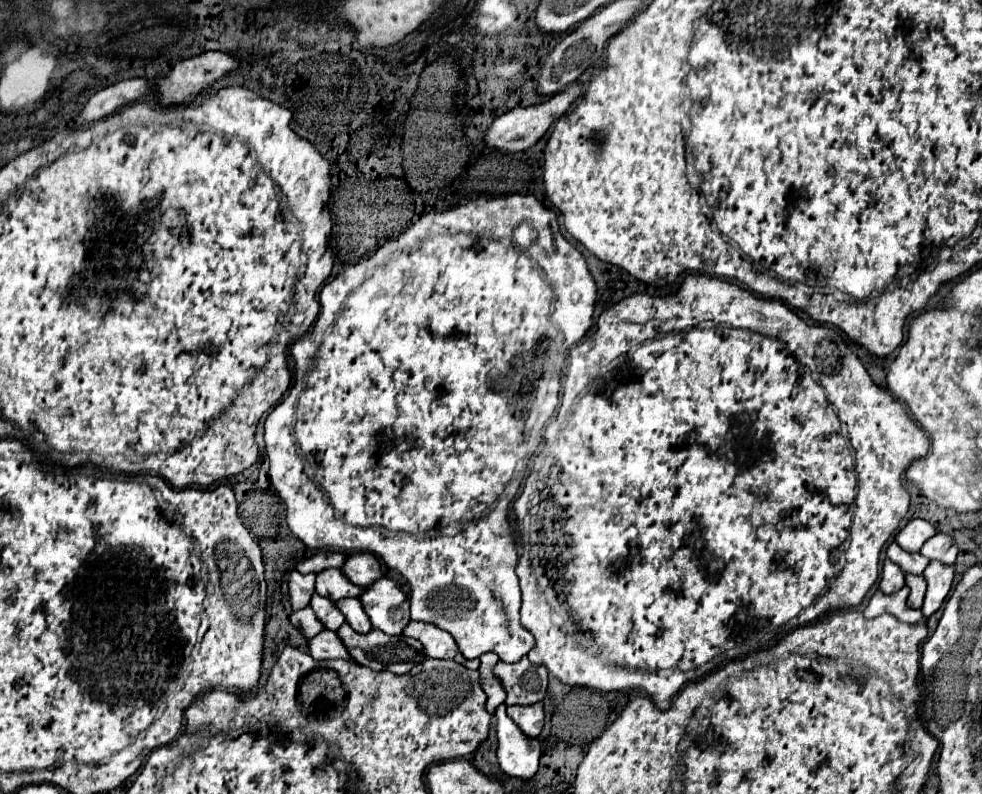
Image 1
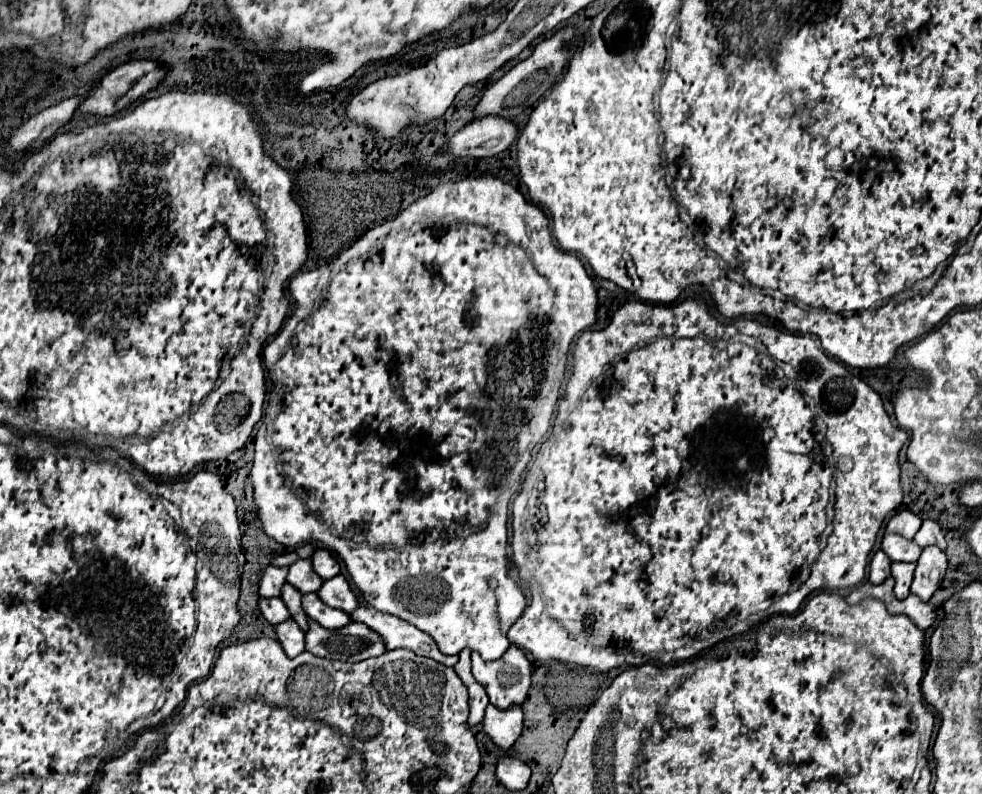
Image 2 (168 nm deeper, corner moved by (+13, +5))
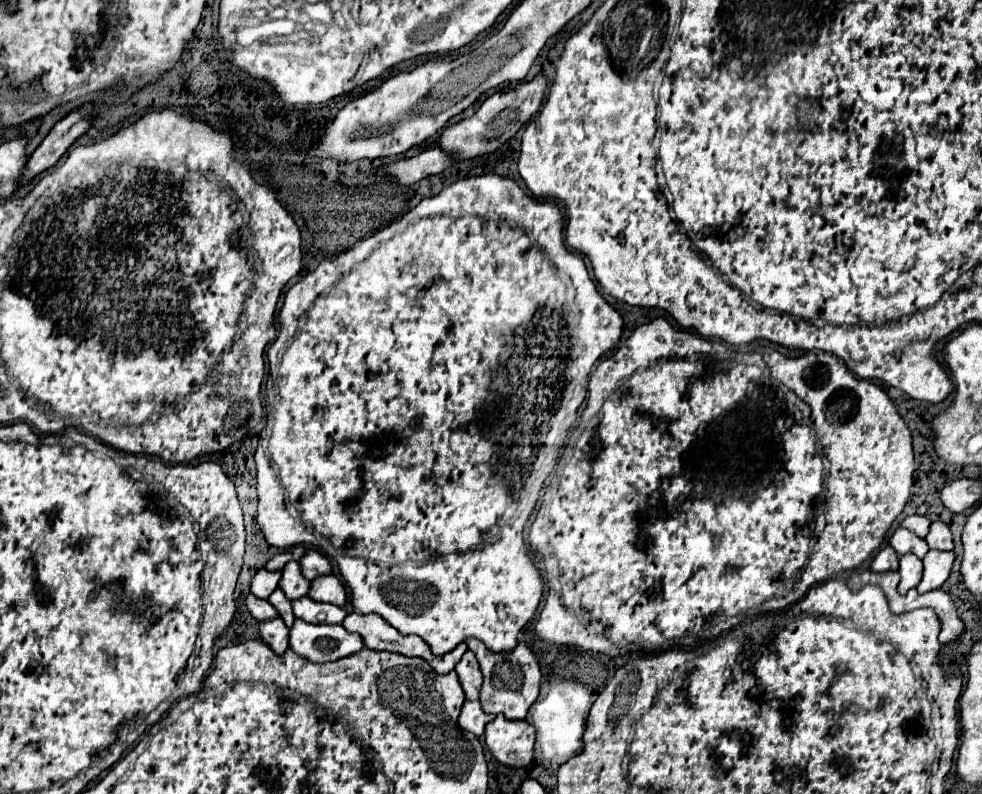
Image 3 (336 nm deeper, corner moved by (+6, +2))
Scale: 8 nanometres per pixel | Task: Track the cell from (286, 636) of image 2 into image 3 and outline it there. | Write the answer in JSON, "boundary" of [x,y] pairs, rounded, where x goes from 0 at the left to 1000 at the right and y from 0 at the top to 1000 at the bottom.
{"boundary":[[[286,777],[264,785],[264,800],[282,825],[288,825],[294,817],[294,792]]]}

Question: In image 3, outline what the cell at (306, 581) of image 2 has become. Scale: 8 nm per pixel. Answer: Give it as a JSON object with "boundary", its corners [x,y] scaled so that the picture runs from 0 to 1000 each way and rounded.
{"boundary":[[[294,707],[294,709],[288,714],[284,739],[290,744],[290,749],[292,749],[294,754],[311,752],[311,749],[315,747],[315,737],[317,737],[317,732],[309,727],[307,712],[304,712],[302,707]]]}

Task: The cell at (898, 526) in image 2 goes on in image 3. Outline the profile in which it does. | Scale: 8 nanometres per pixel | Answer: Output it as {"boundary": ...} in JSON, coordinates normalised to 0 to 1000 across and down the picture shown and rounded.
{"boundary":[[[938,649],[922,651],[922,654],[920,654],[920,659],[918,659],[918,664],[922,664],[922,666],[930,669],[934,676],[942,676],[942,674],[944,674],[944,669],[946,669],[946,661],[948,661],[948,656],[946,656],[944,651],[938,651]]]}

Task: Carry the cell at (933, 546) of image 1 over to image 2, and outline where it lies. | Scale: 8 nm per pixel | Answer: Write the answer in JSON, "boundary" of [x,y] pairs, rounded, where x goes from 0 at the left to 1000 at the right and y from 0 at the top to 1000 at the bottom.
{"boundary":[[[941,655],[937,668],[931,675],[931,683],[935,683],[935,688],[943,690],[943,688],[955,688],[957,693],[963,693],[963,680],[961,673],[957,668],[957,662],[951,655]]]}

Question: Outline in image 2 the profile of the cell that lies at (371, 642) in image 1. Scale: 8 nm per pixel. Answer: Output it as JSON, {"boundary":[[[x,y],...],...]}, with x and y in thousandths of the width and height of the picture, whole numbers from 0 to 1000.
{"boundary":[[[314,783],[310,809],[316,824],[348,834],[367,834],[393,821],[383,798],[377,798],[373,788],[365,788],[360,783],[346,793],[332,793],[322,788],[322,783]]]}

